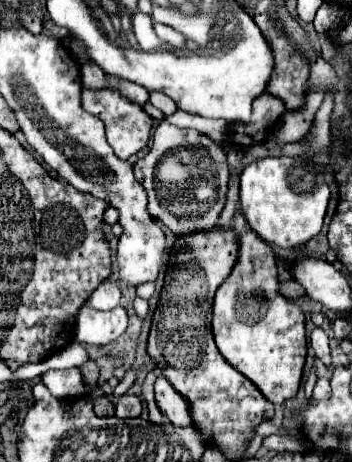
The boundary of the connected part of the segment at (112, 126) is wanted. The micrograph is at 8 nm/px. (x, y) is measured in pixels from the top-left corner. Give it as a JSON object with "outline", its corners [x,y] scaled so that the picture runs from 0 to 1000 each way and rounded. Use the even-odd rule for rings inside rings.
{"outline":[[[233,193],[233,232],[244,240],[256,240],[261,249],[284,253],[301,271],[301,301],[313,310],[313,318],[324,323],[324,331],[358,348],[369,335],[392,331],[403,318],[415,318],[420,301],[426,301],[426,275],[432,275],[432,258],[409,245],[409,236],[386,223],[369,223],[364,214],[352,214],[335,197],[318,193],[290,193],[290,197],[261,197],[261,193]]]}

